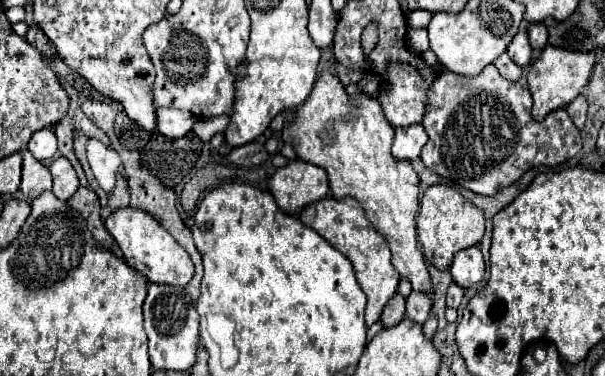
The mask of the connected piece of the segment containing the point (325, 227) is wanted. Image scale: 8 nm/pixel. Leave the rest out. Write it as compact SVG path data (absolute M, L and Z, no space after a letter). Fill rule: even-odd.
M324 198L324 200L308 204L298 216L306 226L316 230L326 242L330 242L336 250L340 250L352 262L356 278L368 298L366 326L370 328L374 322L380 320L382 308L396 294L396 286L400 280L400 274L390 264L390 248L386 246L384 236L372 226L372 222L366 218L360 202L354 198L342 198L342 200Z

